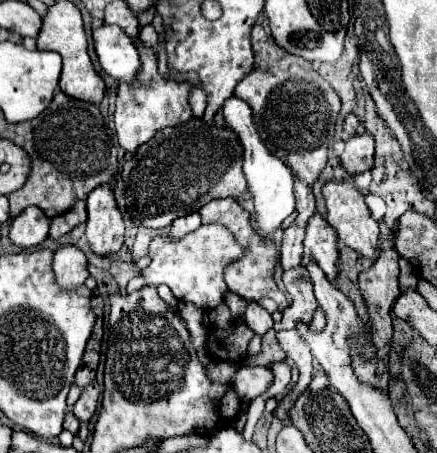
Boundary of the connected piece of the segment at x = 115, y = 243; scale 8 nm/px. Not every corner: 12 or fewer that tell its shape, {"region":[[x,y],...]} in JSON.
{"region":[[110,184],[86,200],[92,250],[110,256],[124,242],[124,220]]}

